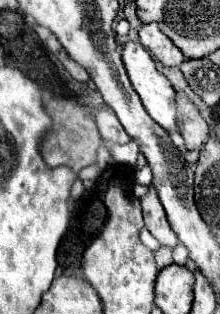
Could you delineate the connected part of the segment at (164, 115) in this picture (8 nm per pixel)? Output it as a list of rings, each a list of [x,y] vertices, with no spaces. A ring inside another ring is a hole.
[[[125,42],[123,62],[147,114],[167,132],[177,132],[175,90],[171,82],[157,70],[151,54],[137,42]]]

